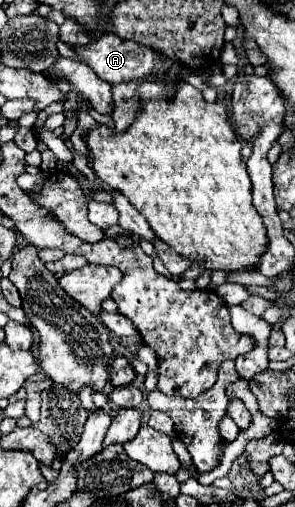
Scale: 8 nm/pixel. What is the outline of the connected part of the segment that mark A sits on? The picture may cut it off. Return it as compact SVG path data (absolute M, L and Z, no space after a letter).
M103 34L101 38L93 40L87 48L77 48L75 52L93 68L93 72L101 80L105 80L109 84L119 84L119 82L129 82L129 80L141 80L141 78L145 78L147 74L151 74L159 66L155 50L151 50L151 48L147 48L143 44L131 42L131 40L121 40L115 34Z

